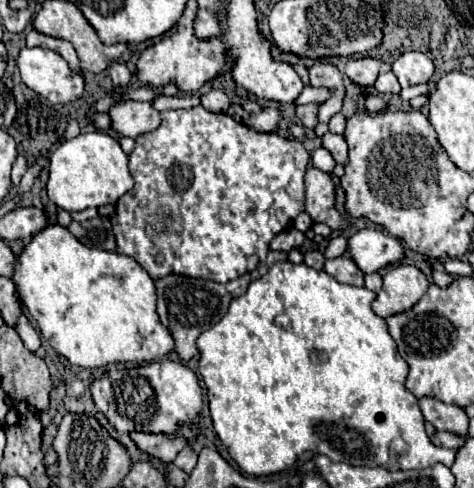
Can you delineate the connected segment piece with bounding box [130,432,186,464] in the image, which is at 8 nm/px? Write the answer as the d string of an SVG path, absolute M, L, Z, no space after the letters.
M132 432L130 438L150 458L158 458L160 462L172 462L176 454L186 446L184 440L170 440L168 436L148 436L144 432Z

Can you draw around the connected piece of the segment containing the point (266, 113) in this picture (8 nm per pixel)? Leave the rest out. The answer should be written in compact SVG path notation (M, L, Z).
M278 104L262 106L262 110L250 120L250 126L252 126L256 132L276 132L282 116L284 116L284 114L282 114L282 110L280 110Z

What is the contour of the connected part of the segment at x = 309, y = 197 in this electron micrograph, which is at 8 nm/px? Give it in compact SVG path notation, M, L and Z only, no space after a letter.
M308 168L306 172L306 212L314 222L324 222L332 230L342 230L344 218L336 210L336 192L332 176L318 170Z

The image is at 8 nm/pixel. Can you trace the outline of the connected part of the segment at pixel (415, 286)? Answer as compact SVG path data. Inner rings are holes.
M396 264L384 274L382 290L372 302L372 310L380 318L388 318L410 310L426 292L426 276L410 264Z

